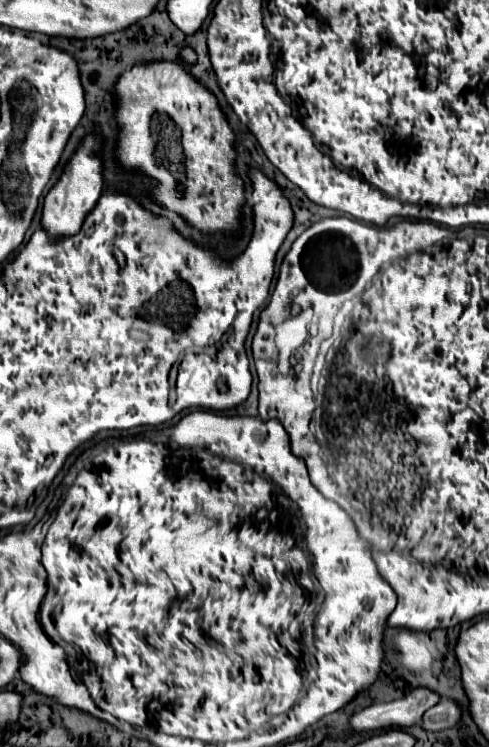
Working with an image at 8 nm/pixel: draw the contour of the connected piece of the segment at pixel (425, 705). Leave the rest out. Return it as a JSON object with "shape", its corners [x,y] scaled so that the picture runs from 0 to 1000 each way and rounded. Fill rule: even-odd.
{"shape":[[[869,918],[845,921],[828,934],[791,940],[791,942],[763,942],[738,953],[730,953],[718,964],[726,977],[767,977],[779,972],[812,969],[812,972],[845,972],[865,964],[865,956],[885,948],[902,932]]]}

